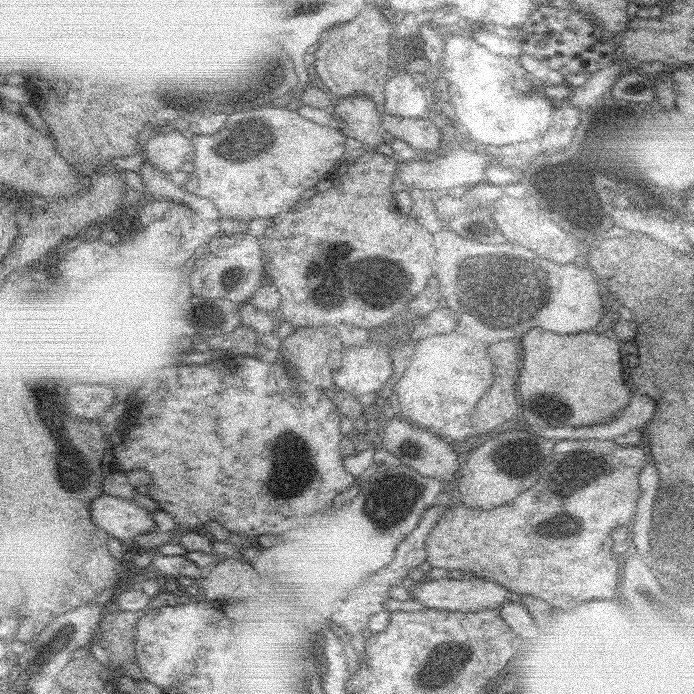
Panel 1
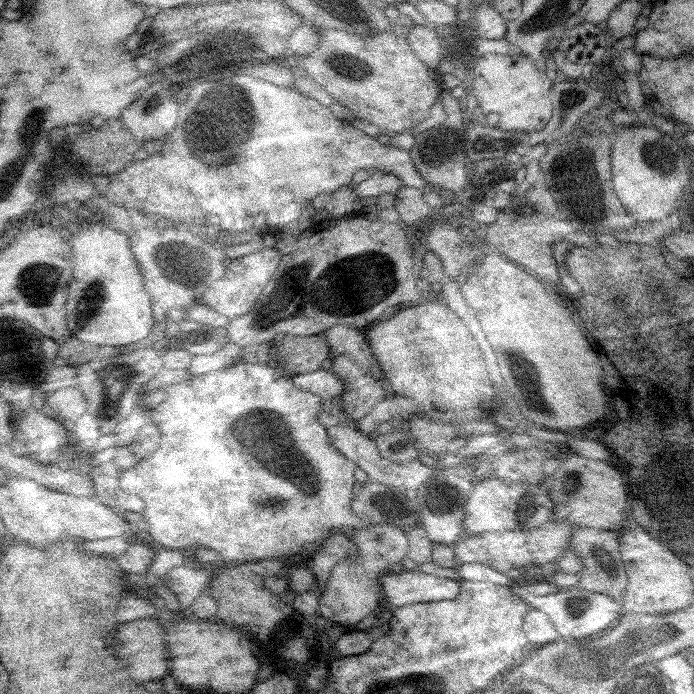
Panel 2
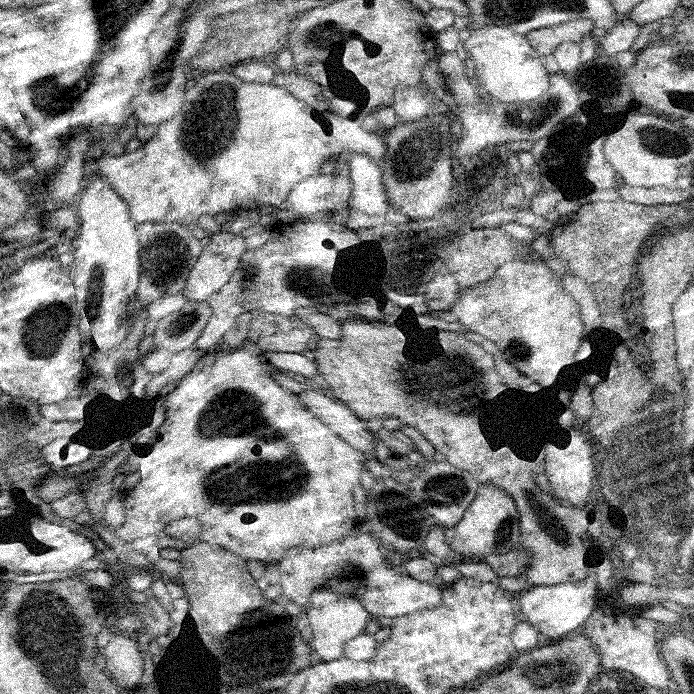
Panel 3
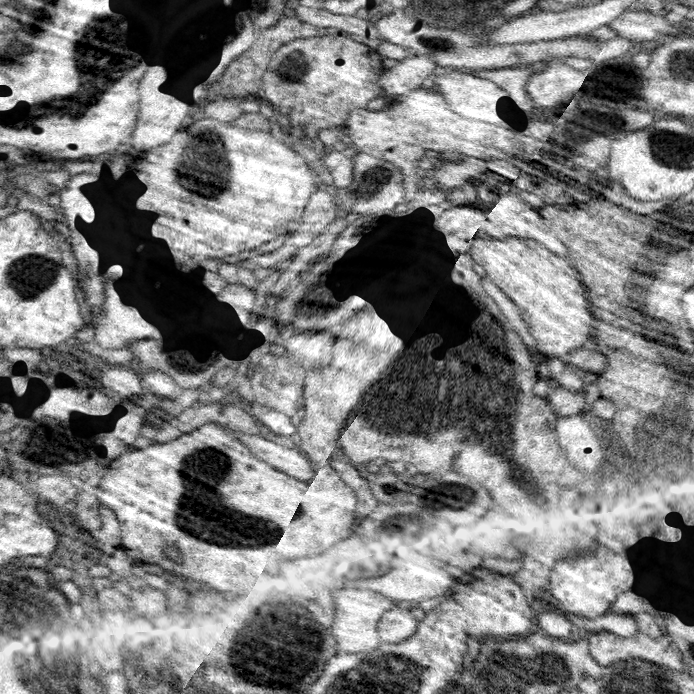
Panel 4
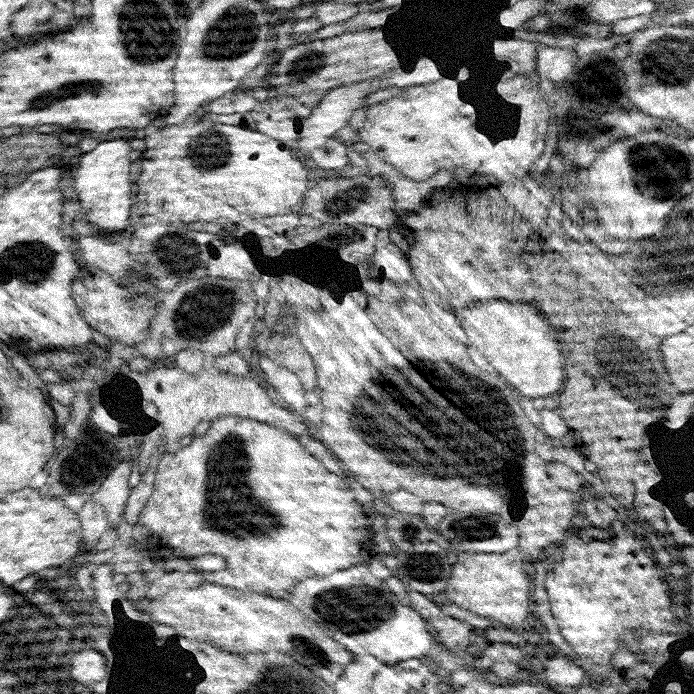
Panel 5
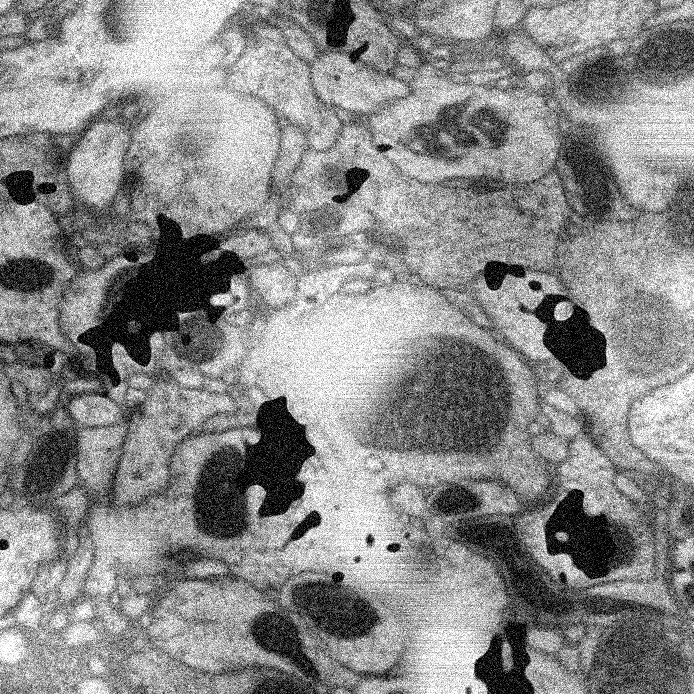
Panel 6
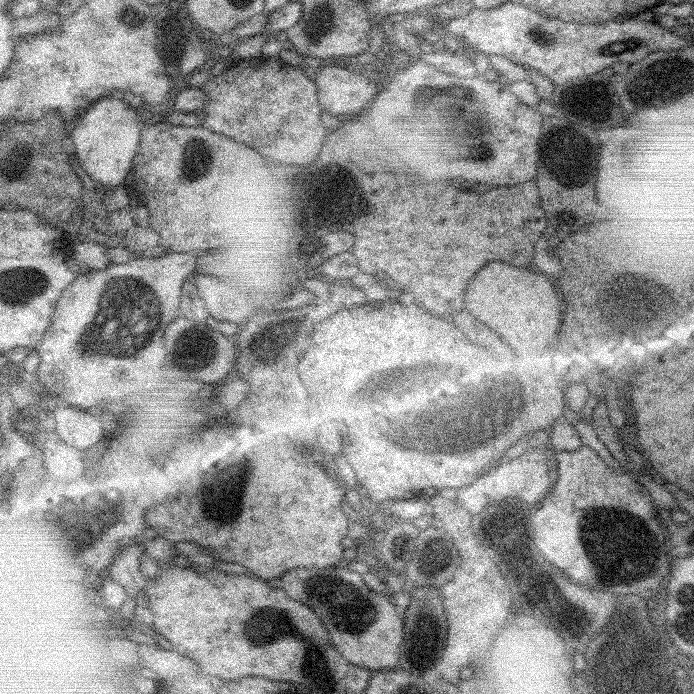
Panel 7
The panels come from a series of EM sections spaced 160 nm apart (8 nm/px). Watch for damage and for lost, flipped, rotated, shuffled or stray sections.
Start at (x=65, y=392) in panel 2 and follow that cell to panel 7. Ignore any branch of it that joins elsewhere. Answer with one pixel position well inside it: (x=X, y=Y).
(x=80, y=429)

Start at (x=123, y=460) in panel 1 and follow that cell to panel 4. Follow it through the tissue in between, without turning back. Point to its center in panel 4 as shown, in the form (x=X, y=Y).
(x=240, y=520)

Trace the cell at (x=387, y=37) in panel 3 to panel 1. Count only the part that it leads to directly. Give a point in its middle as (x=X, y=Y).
(x=359, y=113)

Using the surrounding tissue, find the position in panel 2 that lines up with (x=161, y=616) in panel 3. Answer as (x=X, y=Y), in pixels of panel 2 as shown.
(x=173, y=605)

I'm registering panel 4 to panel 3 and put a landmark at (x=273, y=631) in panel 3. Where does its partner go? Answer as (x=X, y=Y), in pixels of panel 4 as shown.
(x=288, y=612)

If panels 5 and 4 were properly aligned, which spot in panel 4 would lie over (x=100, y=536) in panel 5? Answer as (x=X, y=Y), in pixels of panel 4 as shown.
(x=65, y=530)

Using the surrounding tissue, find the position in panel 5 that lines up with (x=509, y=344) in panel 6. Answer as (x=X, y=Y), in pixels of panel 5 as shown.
(x=507, y=376)

